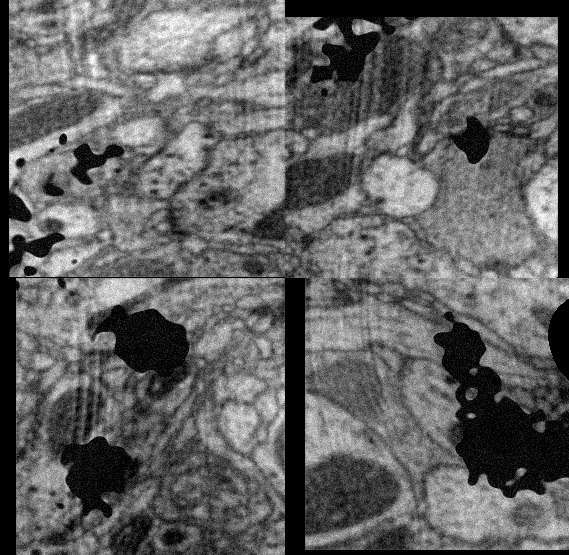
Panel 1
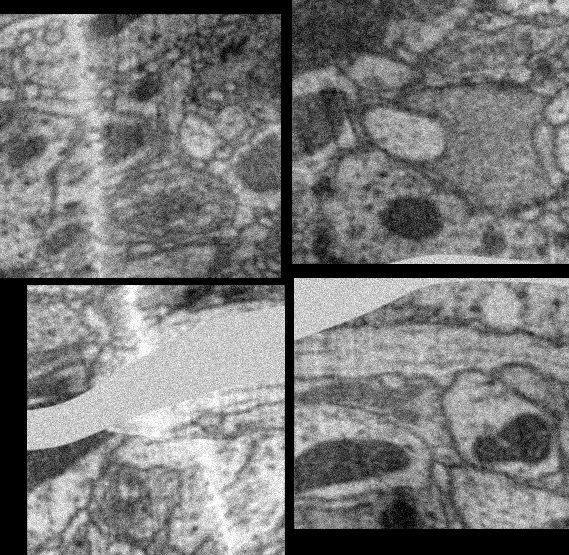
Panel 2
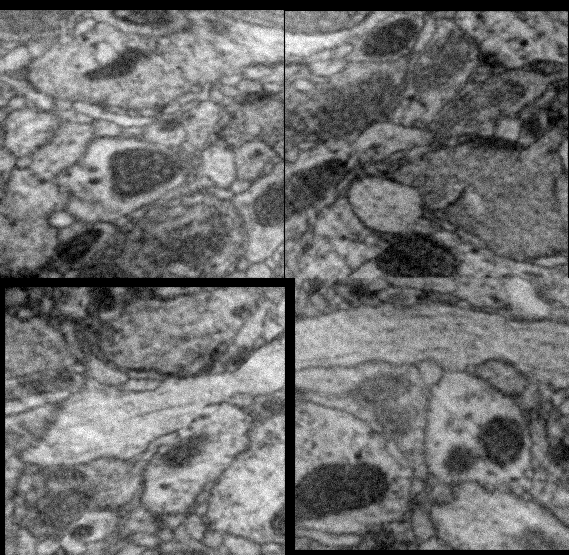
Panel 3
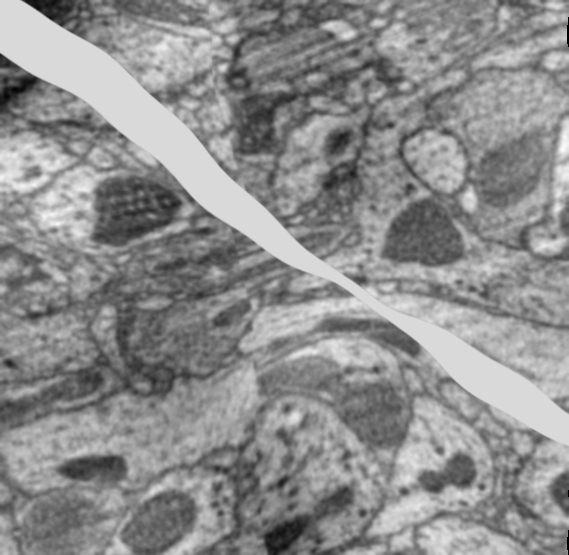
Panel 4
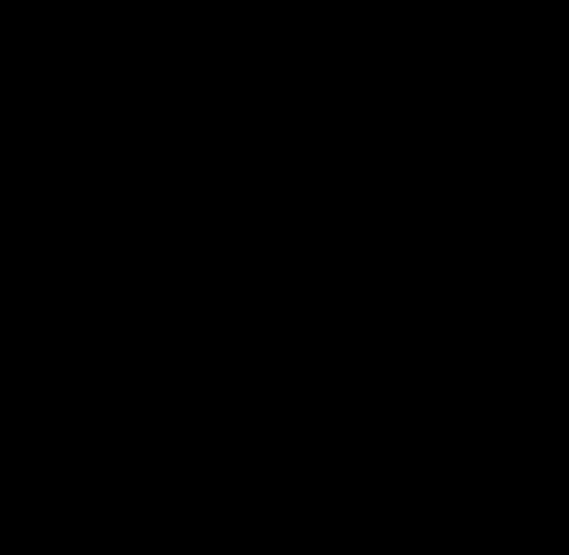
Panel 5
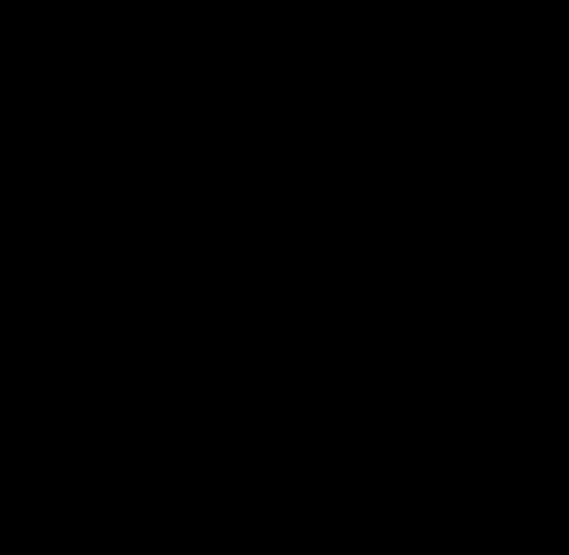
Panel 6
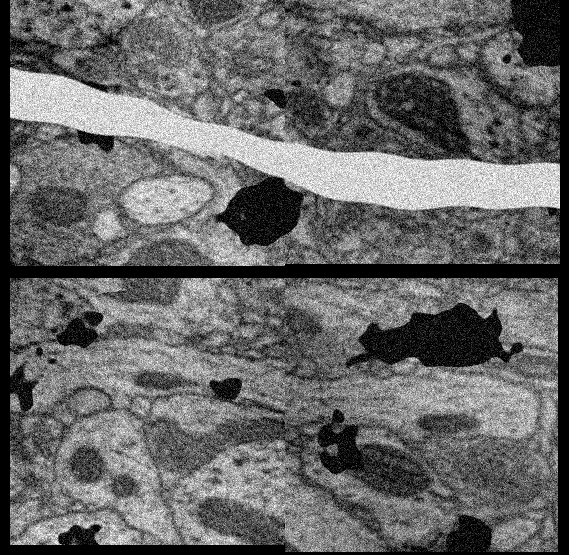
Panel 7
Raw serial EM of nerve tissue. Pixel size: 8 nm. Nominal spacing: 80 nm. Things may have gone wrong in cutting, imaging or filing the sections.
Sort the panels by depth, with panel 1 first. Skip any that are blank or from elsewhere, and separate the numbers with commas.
1, 2, 3, 7, 4

